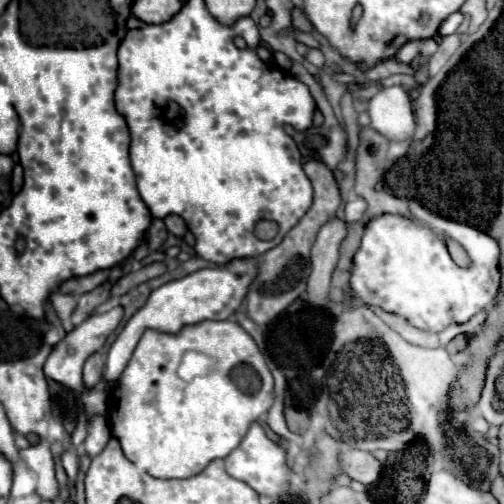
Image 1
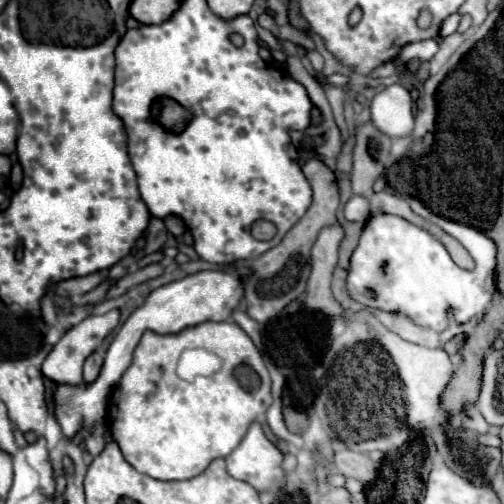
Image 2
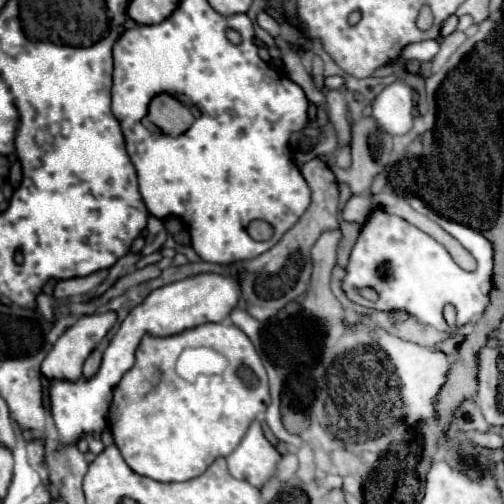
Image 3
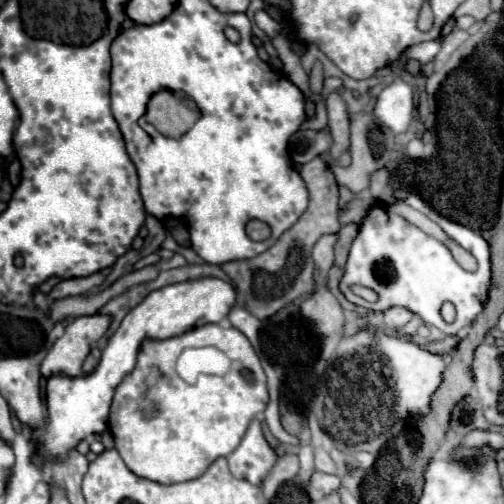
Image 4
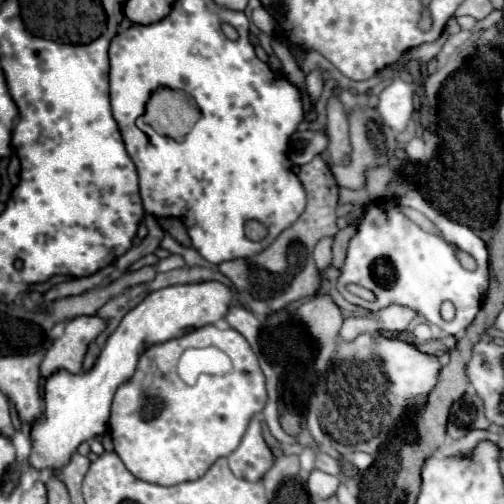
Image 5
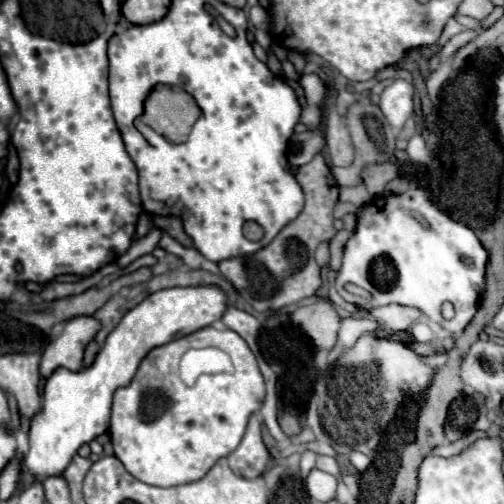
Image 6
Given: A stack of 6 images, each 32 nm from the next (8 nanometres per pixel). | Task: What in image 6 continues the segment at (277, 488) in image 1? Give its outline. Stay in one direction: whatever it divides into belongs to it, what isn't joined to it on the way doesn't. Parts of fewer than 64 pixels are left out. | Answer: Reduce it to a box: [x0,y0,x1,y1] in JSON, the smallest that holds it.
[228,414,270,478]

